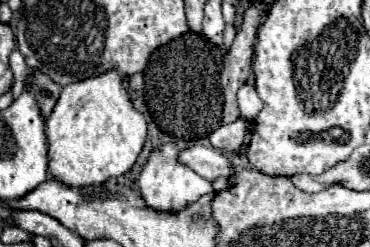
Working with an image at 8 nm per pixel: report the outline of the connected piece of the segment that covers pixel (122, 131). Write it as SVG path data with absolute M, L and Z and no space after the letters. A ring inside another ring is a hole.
M112 70L64 86L46 120L46 136L48 174L68 188L82 188L102 184L134 166L146 140L146 120L132 108L124 78Z

